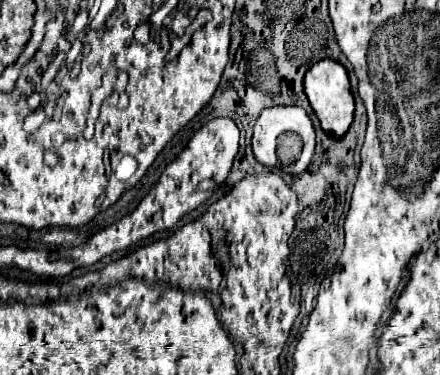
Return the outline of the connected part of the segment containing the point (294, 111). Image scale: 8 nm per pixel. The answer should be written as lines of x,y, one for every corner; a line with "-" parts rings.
273,106
273,108
265,108
261,112
261,116
255,122
255,132
253,132
253,154
255,154
255,160
261,162
267,168
277,168
279,160
275,156
275,142
277,142
277,138
283,132
295,132
303,140
301,158
291,168
291,176
299,176
299,174
303,174
307,170
307,166
309,166
309,162
313,158
313,152
315,152
315,130
313,130
313,124
311,124
307,112
303,108
299,108
299,106

